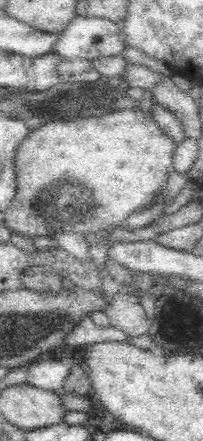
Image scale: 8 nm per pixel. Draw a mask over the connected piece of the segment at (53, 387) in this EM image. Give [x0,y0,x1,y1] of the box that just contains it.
[26,356,69,392]

